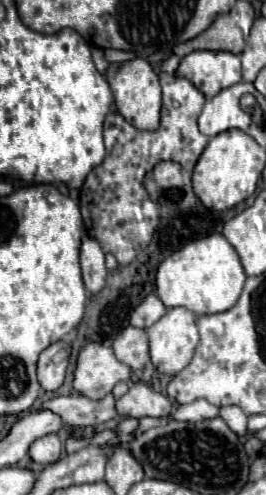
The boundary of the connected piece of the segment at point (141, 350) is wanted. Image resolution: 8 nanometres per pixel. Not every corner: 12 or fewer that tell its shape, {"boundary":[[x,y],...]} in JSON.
{"boundary":[[125,327],[113,341],[115,357],[141,371],[149,361],[143,329]]}

